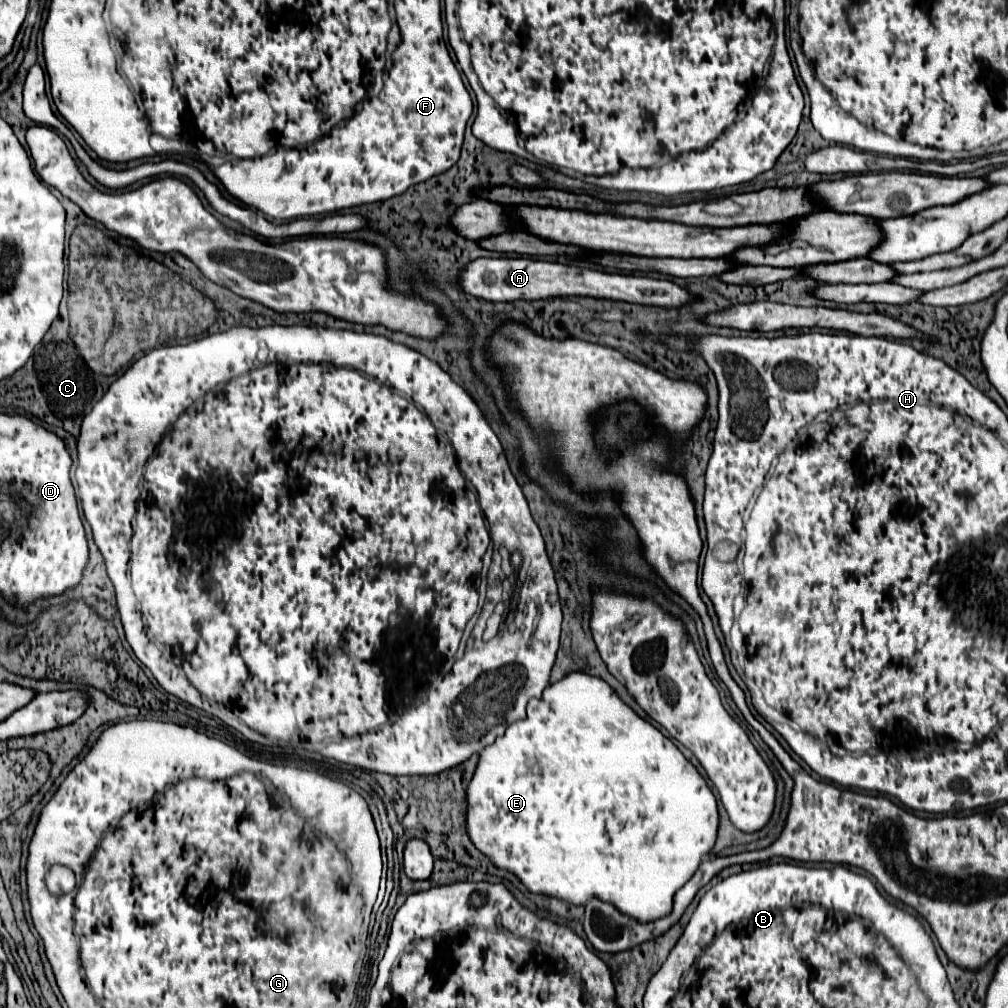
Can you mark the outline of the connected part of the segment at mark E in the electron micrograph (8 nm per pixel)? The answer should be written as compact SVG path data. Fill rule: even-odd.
M569 672L555 684L549 684L543 690L541 700L539 698L529 700L525 720L517 720L511 726L507 726L501 738L497 738L491 746L485 746L479 752L475 774L467 784L465 828L473 846L481 854L485 854L497 868L515 874L517 880L531 894L559 898L575 906L585 906L591 898L599 898L603 902L613 904L621 914L637 918L639 922L645 924L671 914L675 892L695 874L701 860L710 857L709 852L713 850L717 840L719 810L717 810L717 800L711 788L707 786L705 778L697 772L697 768L681 754L681 750L669 738L665 738L651 722L643 720L637 712L633 712L605 680L585 672Z

